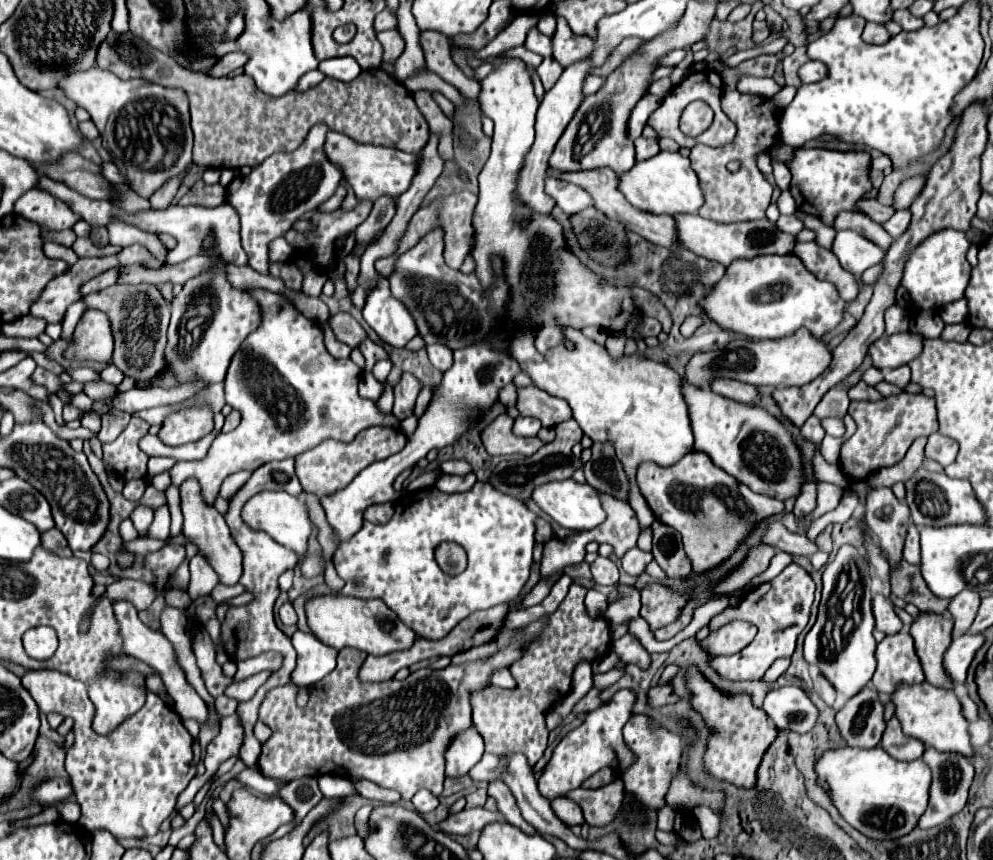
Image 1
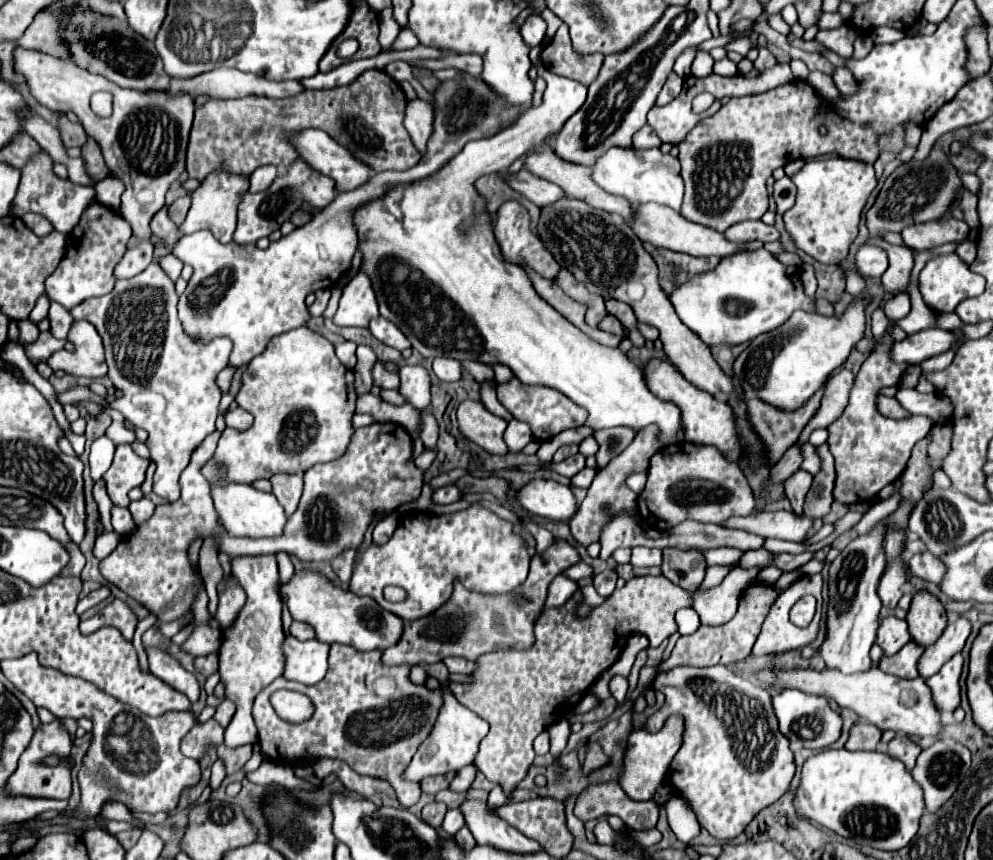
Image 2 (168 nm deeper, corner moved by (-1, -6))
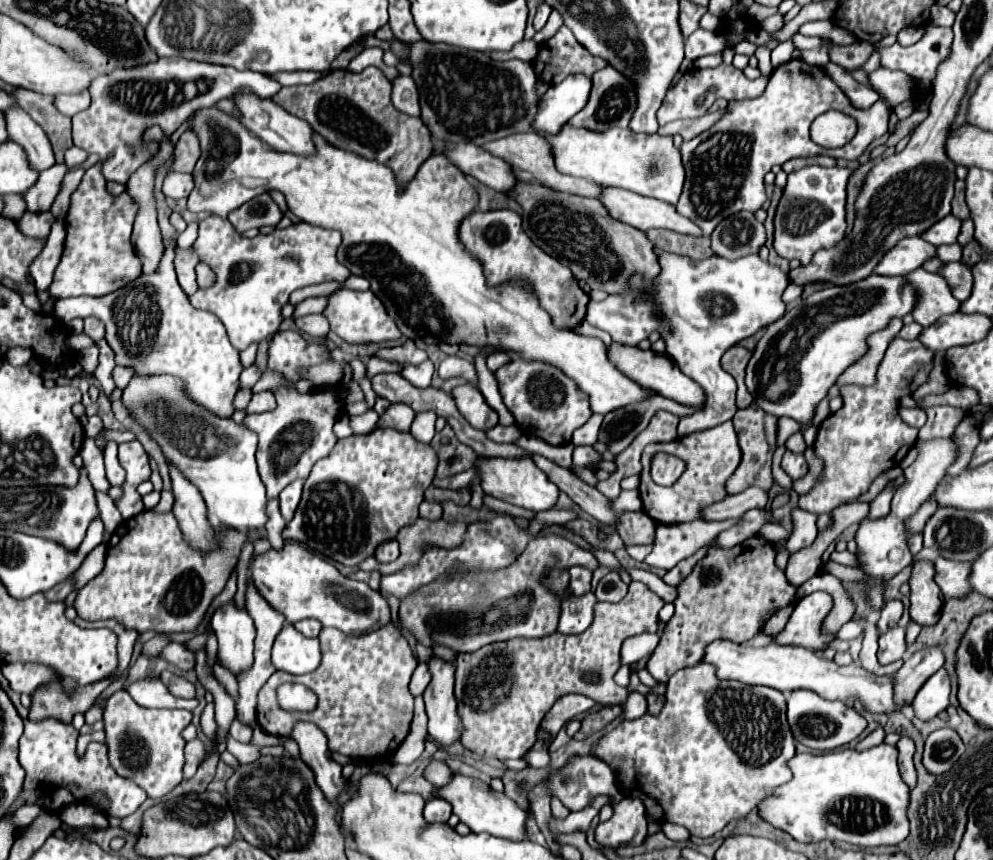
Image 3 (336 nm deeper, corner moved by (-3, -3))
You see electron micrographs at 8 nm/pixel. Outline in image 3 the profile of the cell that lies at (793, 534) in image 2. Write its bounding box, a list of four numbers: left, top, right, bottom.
[644,519,738,571]

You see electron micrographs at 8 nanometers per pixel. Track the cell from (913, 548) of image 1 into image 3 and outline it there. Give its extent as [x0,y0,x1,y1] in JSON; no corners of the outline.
[934,557,972,599]

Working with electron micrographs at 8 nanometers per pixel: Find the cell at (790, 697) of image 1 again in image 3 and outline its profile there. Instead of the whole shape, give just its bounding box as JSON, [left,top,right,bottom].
[788,689,866,751]

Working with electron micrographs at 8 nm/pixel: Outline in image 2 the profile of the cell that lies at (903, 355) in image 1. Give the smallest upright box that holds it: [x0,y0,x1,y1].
[888,328,960,364]

